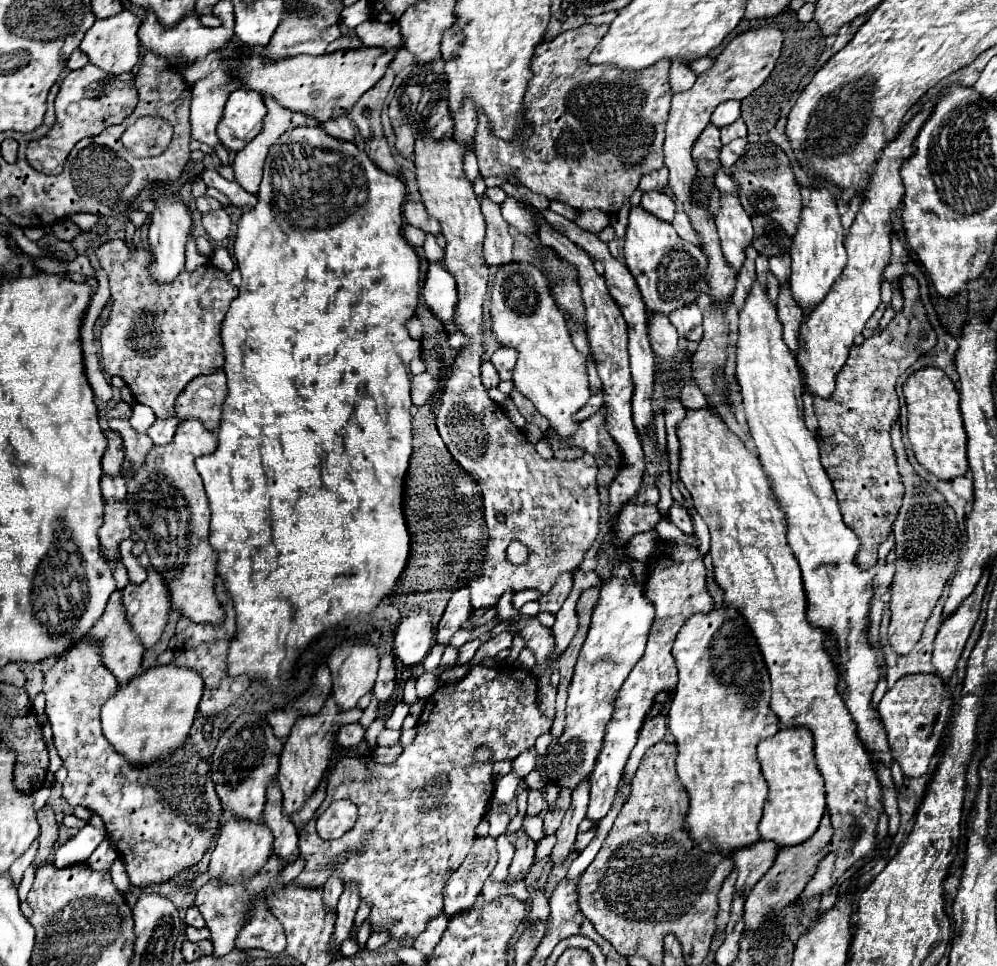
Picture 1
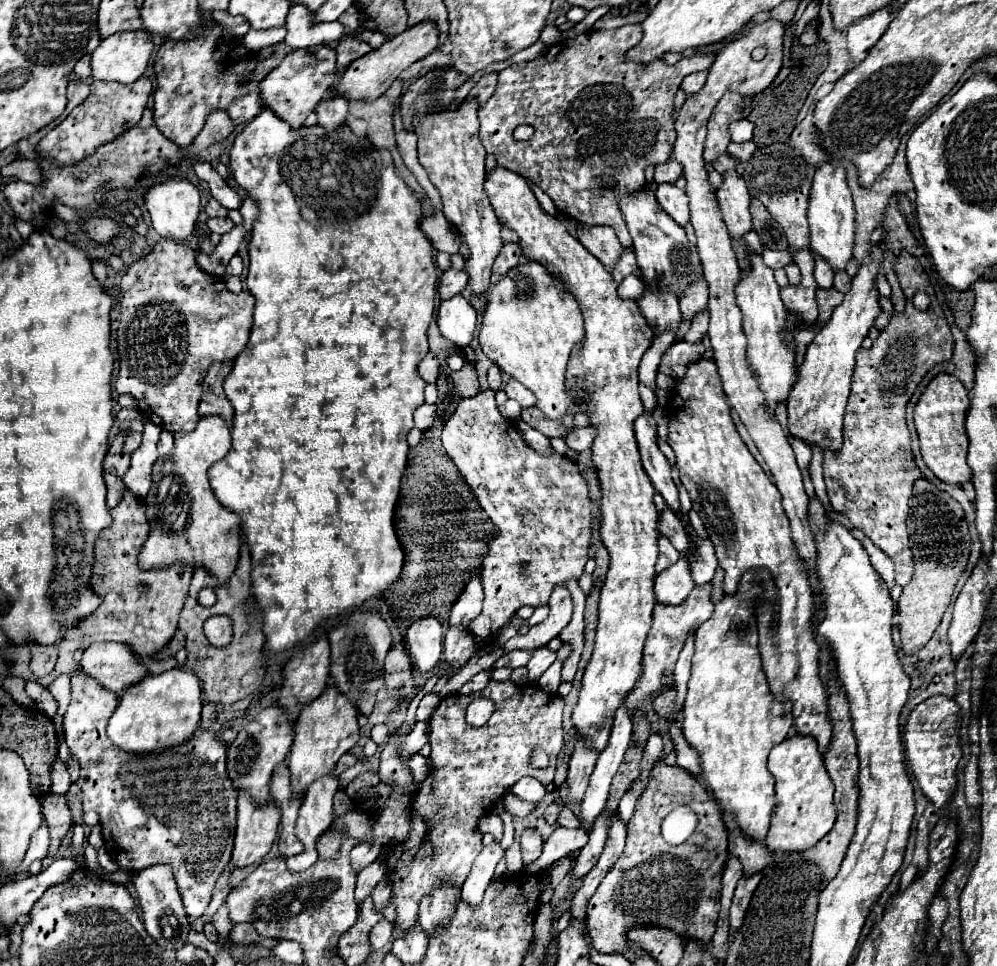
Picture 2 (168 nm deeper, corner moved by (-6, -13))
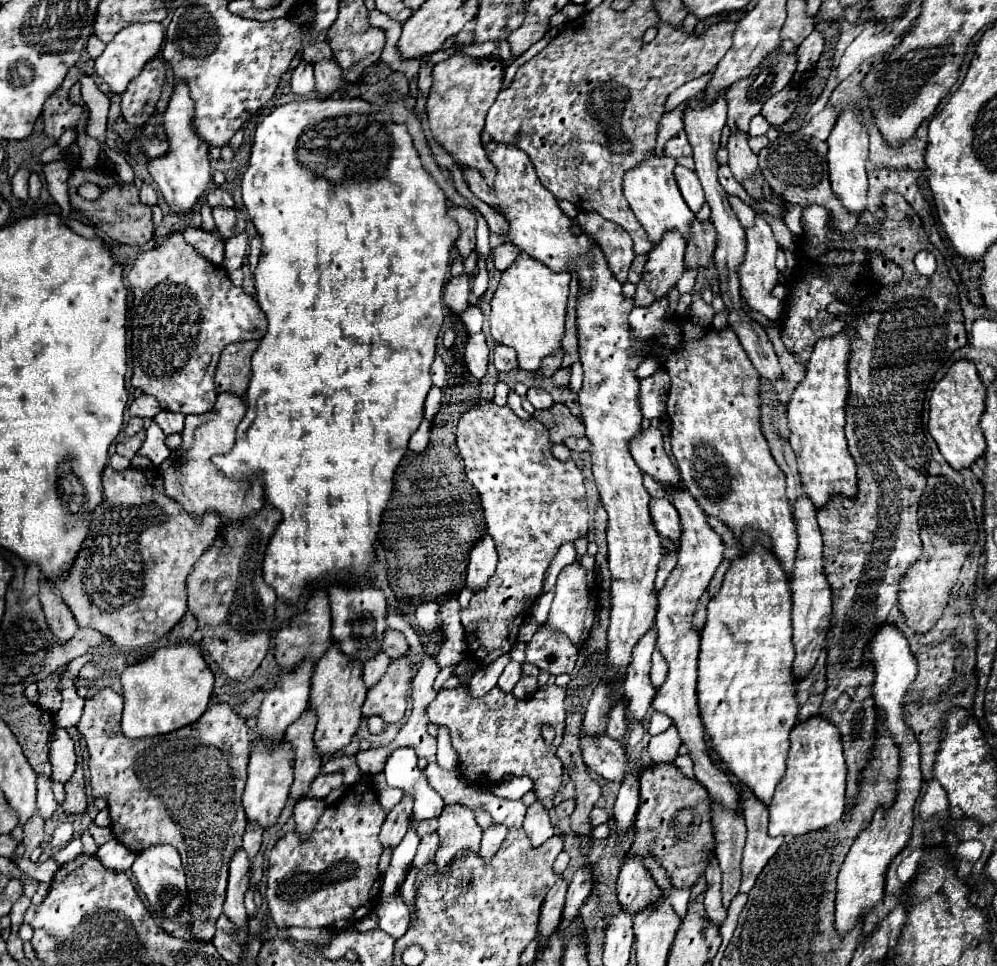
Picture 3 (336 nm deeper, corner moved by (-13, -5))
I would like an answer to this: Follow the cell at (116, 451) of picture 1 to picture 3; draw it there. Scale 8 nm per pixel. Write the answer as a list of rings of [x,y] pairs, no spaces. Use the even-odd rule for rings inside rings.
[[[140,431],[140,433],[132,435],[132,437],[124,437],[124,439],[116,445],[116,453],[122,455],[122,457],[132,459],[132,457],[136,455],[136,451],[140,449],[140,445],[144,443],[144,437],[146,437],[146,431]]]

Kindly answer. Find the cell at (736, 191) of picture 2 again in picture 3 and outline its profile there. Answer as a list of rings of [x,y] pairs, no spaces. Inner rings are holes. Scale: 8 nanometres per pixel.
[[[738,129],[730,133],[726,149],[728,149],[728,167],[732,169],[736,181],[740,183],[748,179],[758,167],[758,155],[752,153],[748,145],[748,133],[742,133]]]

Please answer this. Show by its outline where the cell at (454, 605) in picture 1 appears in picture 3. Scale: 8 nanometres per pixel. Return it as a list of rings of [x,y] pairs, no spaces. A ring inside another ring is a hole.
[[[486,533],[470,551],[470,563],[468,563],[468,585],[472,591],[480,591],[486,587],[486,581],[492,577],[498,563],[498,553],[494,547],[494,541]]]

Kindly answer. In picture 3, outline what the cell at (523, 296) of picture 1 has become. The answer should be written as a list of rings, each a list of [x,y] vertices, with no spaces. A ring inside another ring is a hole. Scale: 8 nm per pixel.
[[[520,251],[520,257],[502,273],[498,289],[490,301],[490,333],[496,343],[508,345],[518,353],[518,367],[524,371],[538,371],[546,355],[562,343],[566,301],[568,301],[568,271],[550,271],[540,261]]]

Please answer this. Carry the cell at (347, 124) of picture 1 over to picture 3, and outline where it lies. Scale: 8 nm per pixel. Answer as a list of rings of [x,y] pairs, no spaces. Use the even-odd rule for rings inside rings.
[[[322,59],[322,61],[312,63],[312,67],[314,67],[314,77],[316,77],[316,89],[322,95],[332,95],[344,83],[342,69],[338,67],[336,61]]]

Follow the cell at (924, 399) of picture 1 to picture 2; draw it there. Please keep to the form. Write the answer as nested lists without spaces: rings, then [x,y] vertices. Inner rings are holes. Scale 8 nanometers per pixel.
[[[947,373],[935,375],[915,405],[915,427],[919,435],[925,465],[945,483],[963,485],[971,481],[971,469],[965,461],[969,441],[965,435],[965,413],[969,409],[967,389]]]

